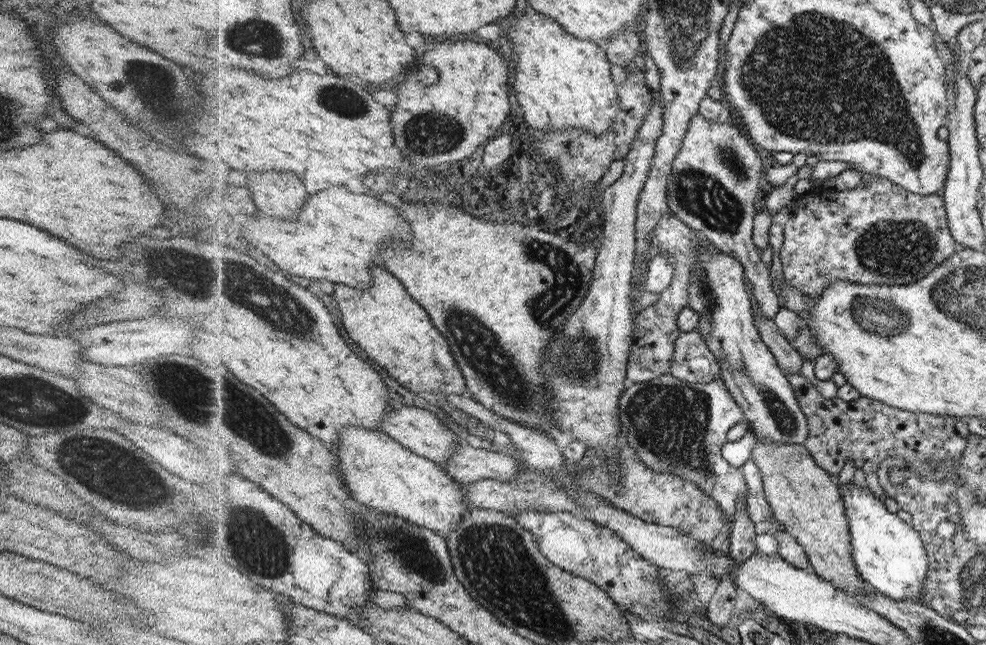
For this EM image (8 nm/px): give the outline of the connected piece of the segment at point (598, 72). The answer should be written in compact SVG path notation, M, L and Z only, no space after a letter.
M531 9L527 10L527 13L524 16L520 16L519 18L514 18L514 24L512 27L508 28L508 32L506 32L506 38L510 40L510 44L512 44L512 48L514 48L514 52L518 54L518 62L514 65L514 96L516 96L516 100L518 100L518 104L520 109L518 109L521 114L523 114L526 122L534 128L536 131L542 130L543 132L549 132L549 130L566 130L567 128L585 128L585 130L589 130L589 132L593 132L595 136L602 136L603 134L607 134L609 130L611 130L611 126L615 124L615 118L619 114L619 104L621 104L621 100L619 99L619 92L612 76L610 75L610 60L605 52L603 46L592 42L591 40L578 39L578 37L574 37L574 34L566 32L565 29L562 29L560 24L557 24L553 18L549 16L544 16L536 11Z

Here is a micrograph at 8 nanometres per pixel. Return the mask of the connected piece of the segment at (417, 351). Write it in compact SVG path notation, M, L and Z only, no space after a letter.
M382 263L375 266L373 273L375 284L370 288L336 283L334 298L344 314L344 326L351 338L405 388L432 395L440 391L444 391L445 396L468 394L465 376L449 338L437 327L430 311Z

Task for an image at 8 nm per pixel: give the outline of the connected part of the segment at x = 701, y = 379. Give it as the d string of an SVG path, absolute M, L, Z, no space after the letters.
M696 330L681 333L676 339L668 374L676 380L706 384L720 376L720 365L707 347L705 336Z

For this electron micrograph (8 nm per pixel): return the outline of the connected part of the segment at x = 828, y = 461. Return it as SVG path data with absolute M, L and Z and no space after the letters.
M790 374L788 380L792 382L798 404L808 418L809 436L804 445L809 455L832 478L837 478L842 467L851 460L855 468L862 468L866 474L867 488L874 496L880 497L878 500L889 512L896 513L900 508L894 499L886 495L876 475L878 466L886 462L888 456L902 456L902 467L908 476L918 473L928 479L940 479L953 472L967 448L969 426L960 418L908 412L870 397L844 401L834 396L828 400L802 374Z

